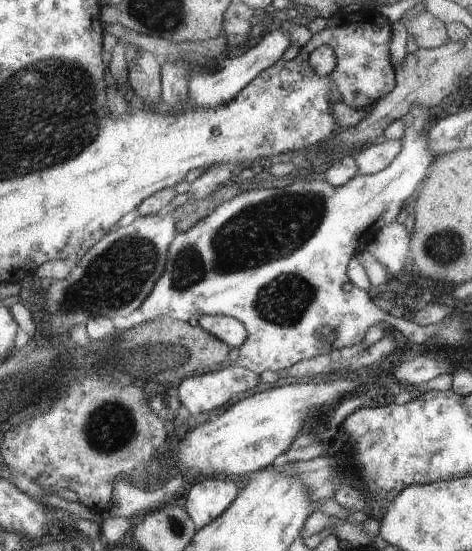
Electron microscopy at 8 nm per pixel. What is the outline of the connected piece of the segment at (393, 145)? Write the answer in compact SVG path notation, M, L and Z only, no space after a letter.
M380 139L367 145L355 155L358 175L371 175L382 172L390 166L403 148L403 140Z

